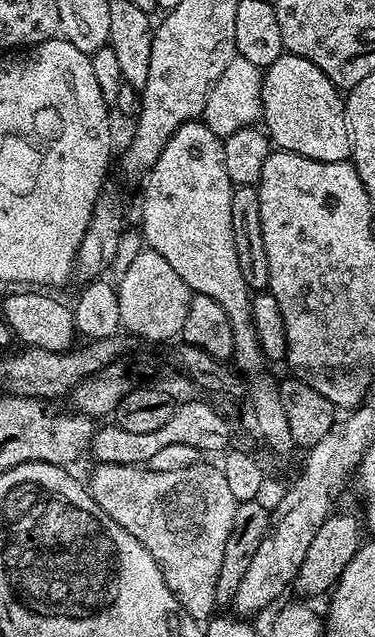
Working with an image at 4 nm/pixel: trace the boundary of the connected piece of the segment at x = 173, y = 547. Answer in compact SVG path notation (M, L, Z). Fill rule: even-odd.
M201 461L176 472L144 475L122 475L124 467L121 463L98 463L95 468L90 475L88 490L96 505L100 505L120 529L132 533L132 537L152 553L168 589L172 589L176 601L180 601L188 614L199 621L209 620L216 611L216 577L220 573L220 561L224 561L224 545L228 545L232 517L239 504L228 489L221 466L213 467L207 461Z

